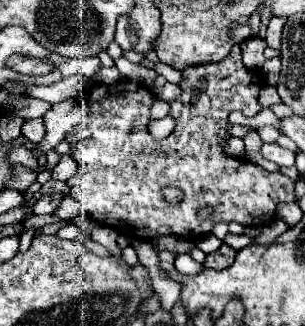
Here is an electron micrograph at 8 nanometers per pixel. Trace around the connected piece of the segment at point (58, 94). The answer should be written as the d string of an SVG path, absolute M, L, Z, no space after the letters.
M68 77L68 79L62 79L54 85L50 85L50 87L30 87L27 85L26 94L44 99L50 105L54 105L54 103L60 103L68 97L76 97L80 93L80 89L82 89L82 79L80 77Z

